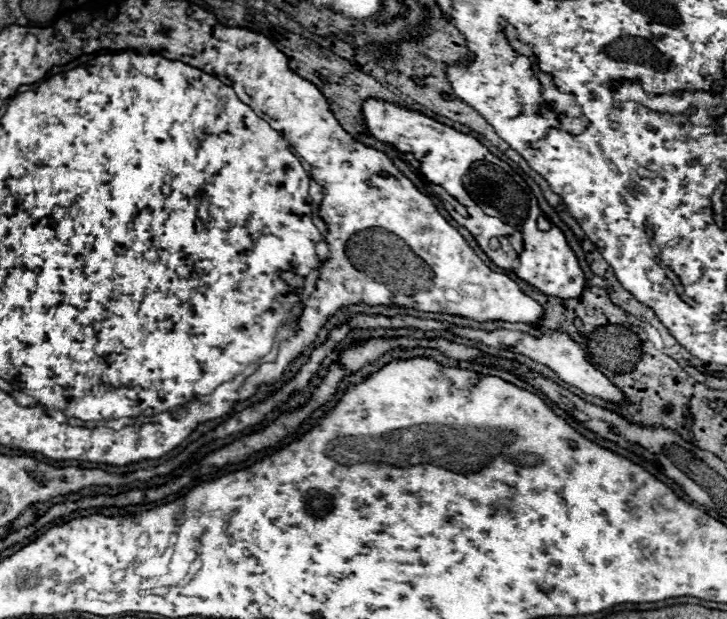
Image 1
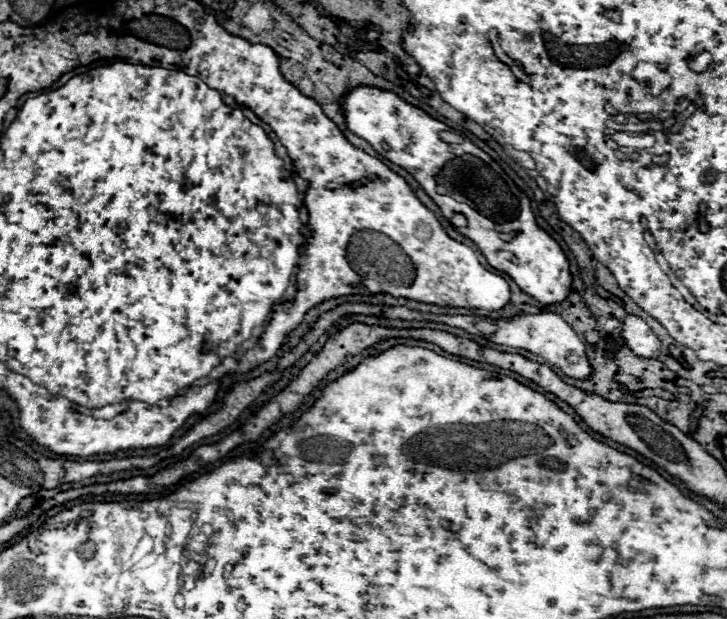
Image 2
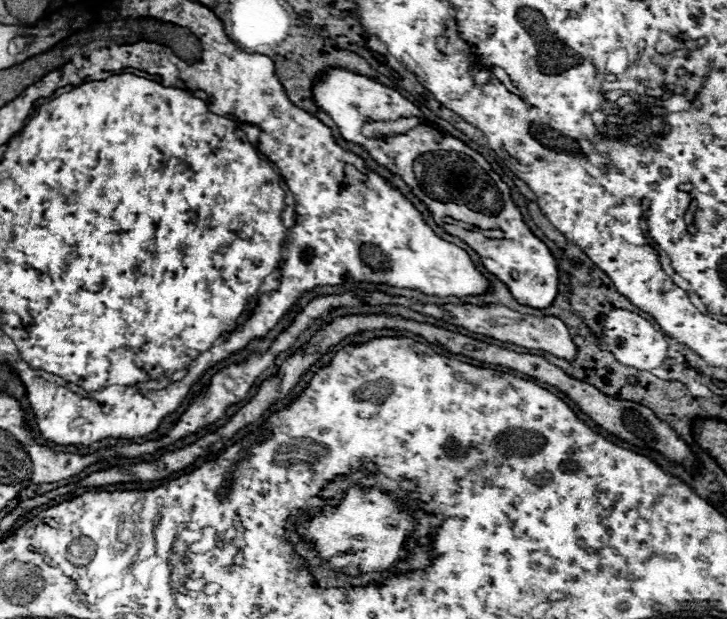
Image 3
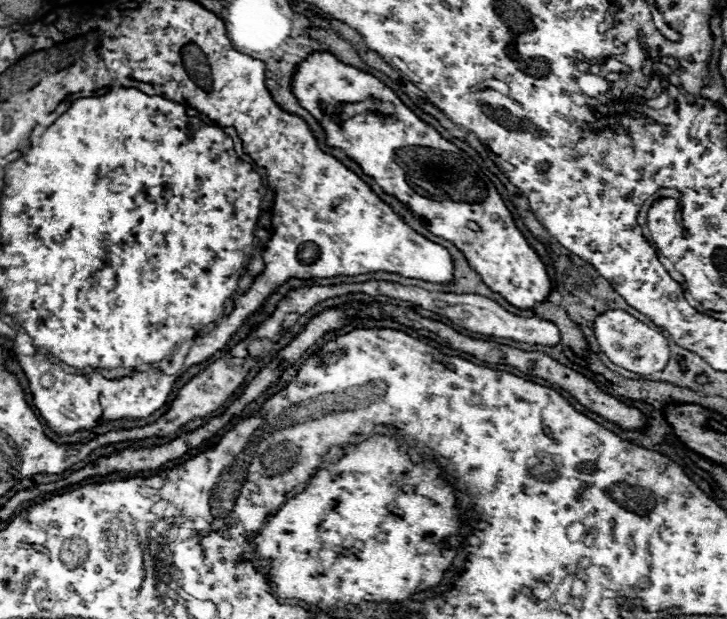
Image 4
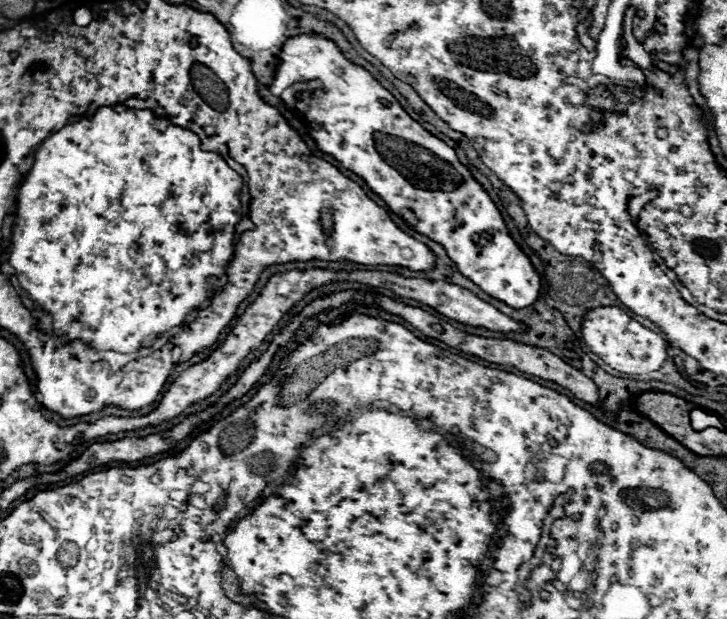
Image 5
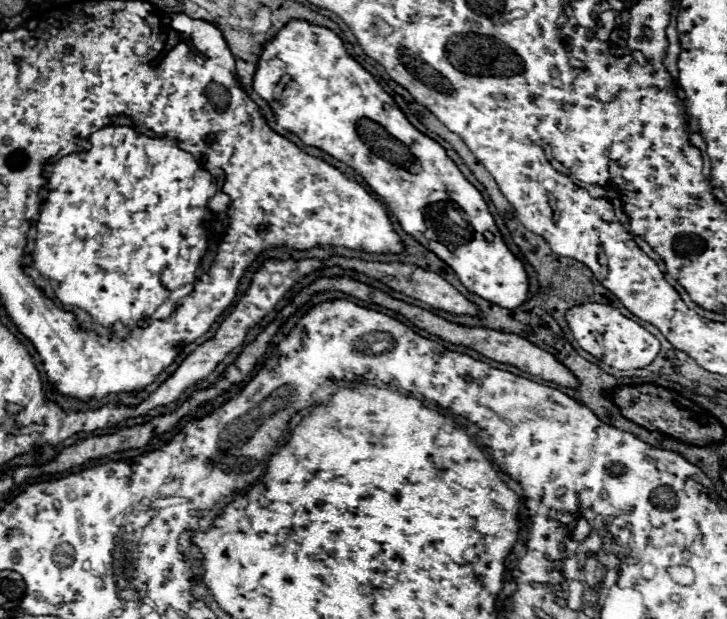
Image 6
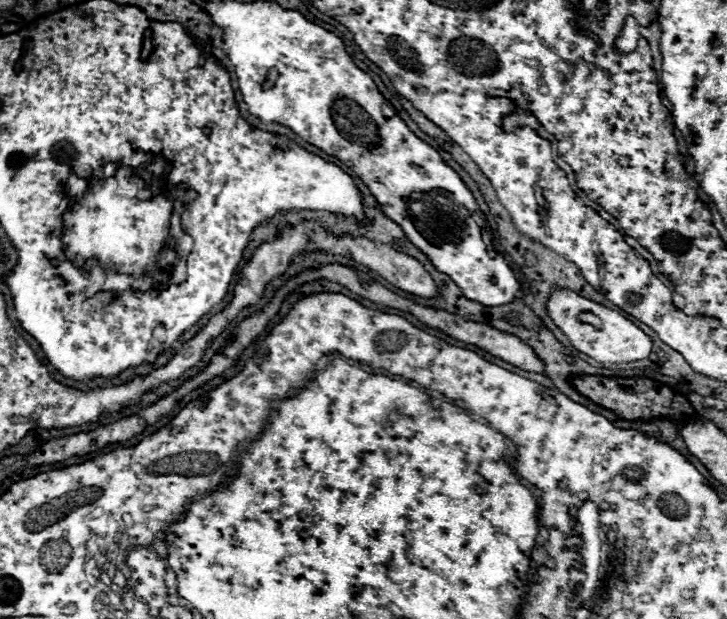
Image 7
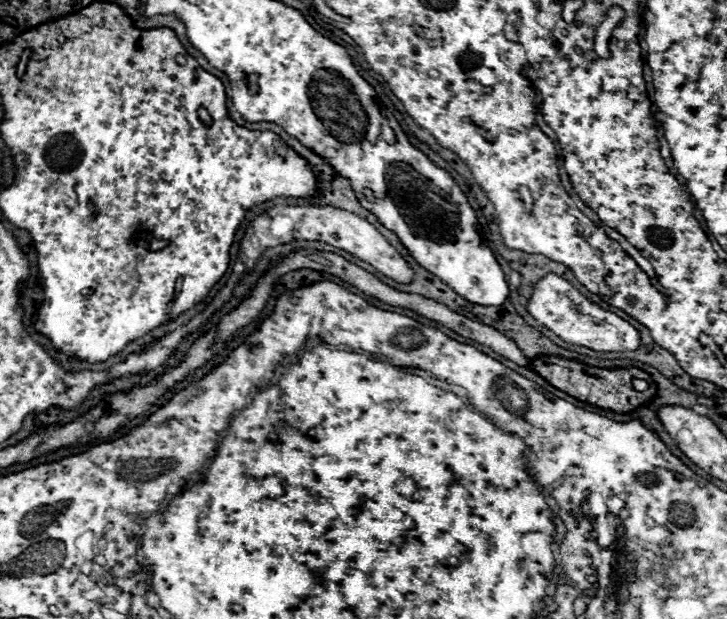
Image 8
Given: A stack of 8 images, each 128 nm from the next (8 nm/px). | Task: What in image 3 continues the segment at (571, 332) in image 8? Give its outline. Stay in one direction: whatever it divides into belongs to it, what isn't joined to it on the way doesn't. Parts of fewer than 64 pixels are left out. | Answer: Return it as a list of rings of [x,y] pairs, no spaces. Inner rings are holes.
[[[612,310],[604,320],[604,342],[608,344],[608,350],[616,356],[618,362],[624,366],[632,366],[638,370],[654,370],[658,368],[668,352],[666,338],[642,316],[630,310]]]

